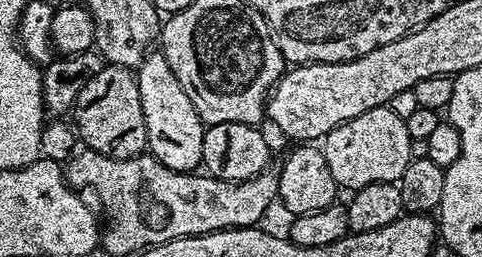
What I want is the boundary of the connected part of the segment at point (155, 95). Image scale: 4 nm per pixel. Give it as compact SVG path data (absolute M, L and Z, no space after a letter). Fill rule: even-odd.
M150 50L136 70L138 92L147 130L147 151L174 171L194 172L203 162L201 145L205 124L177 81L162 50Z

